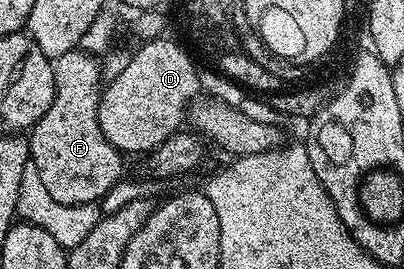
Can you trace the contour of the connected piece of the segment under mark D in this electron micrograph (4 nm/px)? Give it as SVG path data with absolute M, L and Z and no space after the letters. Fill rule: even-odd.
M156 39L153 41L143 41L140 44L140 49L128 59L123 65L123 70L112 79L111 82L106 82L105 88L102 90L99 99L99 126L105 135L105 139L109 139L109 143L113 148L118 149L124 155L130 153L140 153L146 155L151 150L156 149L161 143L165 143L165 139L169 139L174 133L180 132L184 128L185 118L189 113L189 106L200 96L199 93L199 73L195 70L195 65L191 62L191 57L178 45L175 41L167 41L168 39Z

